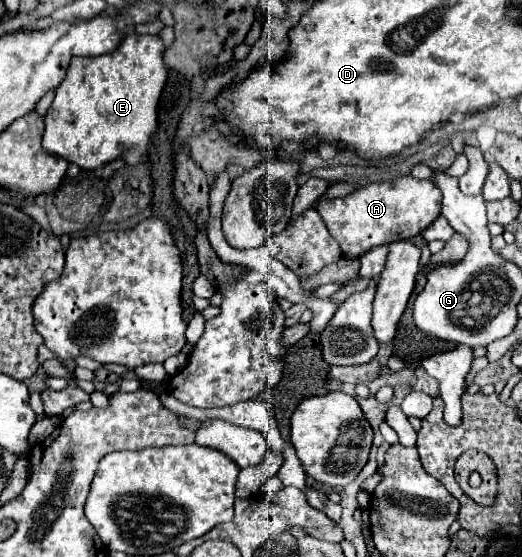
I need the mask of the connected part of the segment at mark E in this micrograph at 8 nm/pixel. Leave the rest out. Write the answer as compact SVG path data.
M129 32L123 44L105 56L97 58L73 58L67 70L65 80L55 92L51 108L45 116L45 132L43 132L43 148L49 154L65 158L71 164L77 164L83 170L97 170L115 160L123 160L125 164L143 164L149 156L149 146L157 132L157 108L163 86L167 82L167 72L163 64L163 42L157 36L139 36Z

